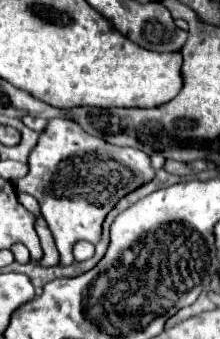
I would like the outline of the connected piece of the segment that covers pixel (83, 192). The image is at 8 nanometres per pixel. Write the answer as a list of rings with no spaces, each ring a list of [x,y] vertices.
[[[50,119],[40,135],[40,145],[34,147],[28,159],[28,175],[16,181],[16,189],[30,193],[42,209],[60,253],[58,265],[72,265],[72,247],[76,241],[100,241],[102,223],[108,211],[128,191],[152,179],[154,169],[150,157],[132,147],[112,147],[102,139],[88,135],[78,123],[70,119]]]

